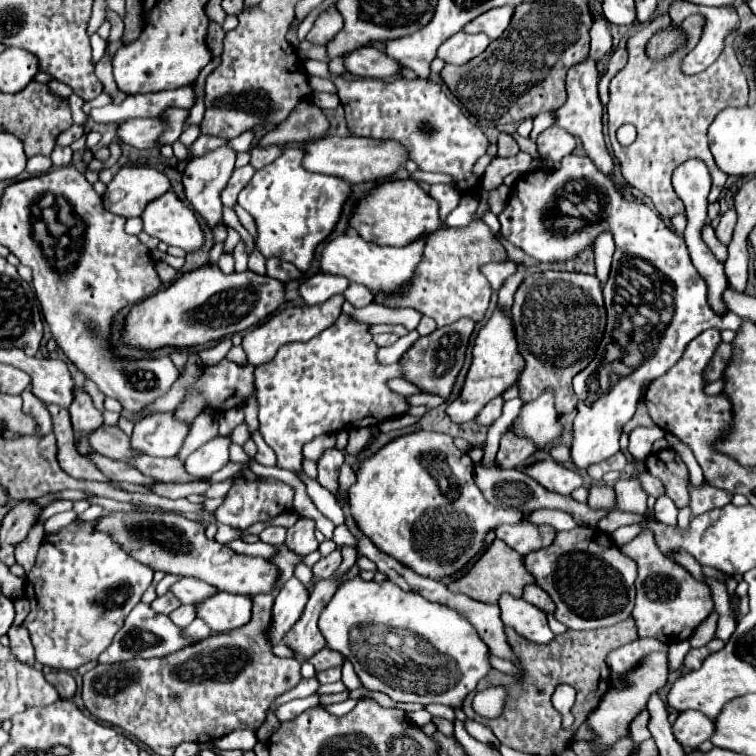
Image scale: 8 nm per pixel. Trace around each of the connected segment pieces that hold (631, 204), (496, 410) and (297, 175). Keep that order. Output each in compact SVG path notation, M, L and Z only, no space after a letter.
M570 154L568 157L562 159L562 165L558 169L546 169L546 167L540 167L540 169L534 169L534 171L528 171L526 175L522 175L518 179L518 183L512 187L510 191L510 199L508 199L508 205L506 209L498 215L500 223L502 223L502 237L506 237L512 245L520 247L524 253L528 253L530 257L534 257L536 261L542 261L542 263L554 263L554 261L566 261L566 259L572 259L574 257L574 249L580 249L580 243L596 243L596 237L600 233L612 233L614 237L614 243L616 243L616 251L614 251L614 261L612 261L612 271L610 271L610 277L604 285L604 307L606 307L606 313L608 313L608 325L606 325L606 333L604 333L604 339L598 347L598 353L596 353L596 359L590 361L590 365L580 371L576 377L574 377L574 391L578 395L578 415L574 419L574 431L572 431L572 461L578 469L586 469L594 463L600 463L600 461L606 461L608 457L612 457L614 453L620 451L620 445L618 445L618 439L620 439L620 433L622 433L622 425L632 419L634 411L636 411L636 405L640 401L640 389L646 381L654 381L658 379L660 375L664 375L684 353L684 347L694 339L698 337L702 331L706 329L724 330L730 329L738 331L742 325L742 318L732 313L731 311L723 317L718 317L712 307L708 305L708 287L706 287L706 281L704 277L696 271L696 267L692 265L690 261L690 255L688 255L688 247L684 243L684 239L674 233L670 227L666 227L666 223L650 209L646 207L644 203L636 203L636 201L626 201L620 193L616 193L616 185L610 177L604 177L604 173L588 159L588 157L582 157L582 155Z
M502 397L492 399L492 401L480 411L480 415L476 417L476 423L490 427L490 425L502 415L502 405L504 405L504 399L502 399Z
M286 149L274 163L258 169L250 183L240 191L238 205L246 209L258 229L256 249L266 257L276 257L306 271L314 259L318 243L334 229L350 185L332 175L318 175L302 169L302 149Z

